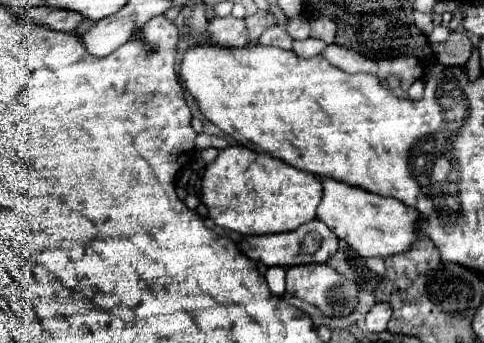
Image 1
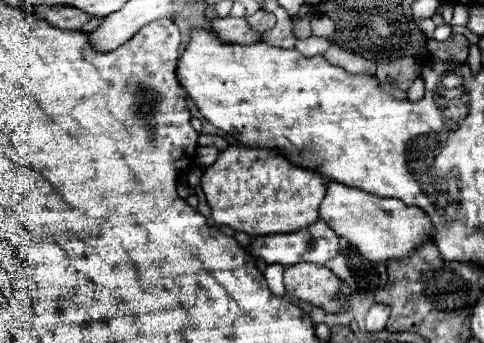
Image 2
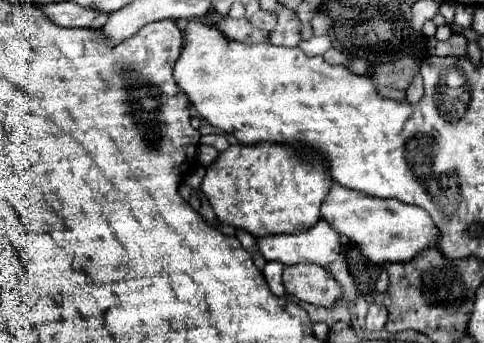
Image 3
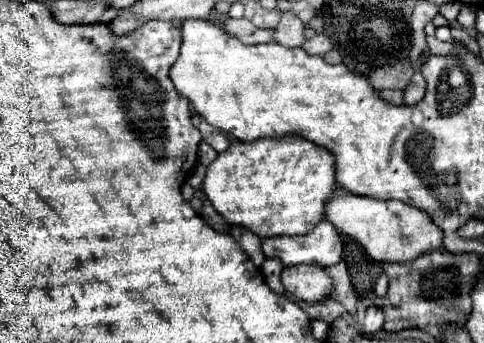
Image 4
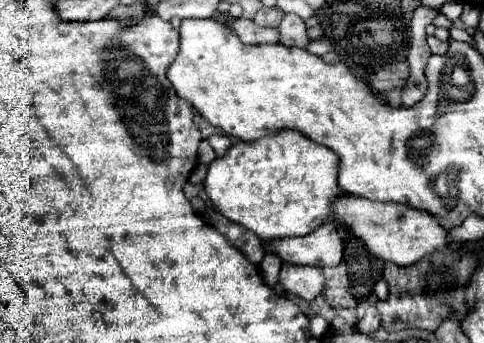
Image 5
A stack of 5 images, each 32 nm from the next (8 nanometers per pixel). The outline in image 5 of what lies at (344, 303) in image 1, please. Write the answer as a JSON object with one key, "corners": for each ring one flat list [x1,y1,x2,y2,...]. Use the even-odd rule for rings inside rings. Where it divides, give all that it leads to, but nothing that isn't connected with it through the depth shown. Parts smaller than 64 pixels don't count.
{"corners":[[282,264,280,284,290,294,296,294,304,300,314,300,322,292,324,274,322,274,320,268,308,268,308,266,298,266,298,264]]}

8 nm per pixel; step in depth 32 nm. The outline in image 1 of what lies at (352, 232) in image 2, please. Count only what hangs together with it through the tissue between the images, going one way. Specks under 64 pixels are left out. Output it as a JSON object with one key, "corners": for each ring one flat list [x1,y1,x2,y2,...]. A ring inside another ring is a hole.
{"corners":[[322,178,322,186,324,196,316,212,318,220,324,220,324,224,328,224,328,228,332,228,338,238,346,240,360,256,384,260,408,252,412,244,422,238,420,232,424,220,416,208,406,208,396,198,382,198,332,178]]}

